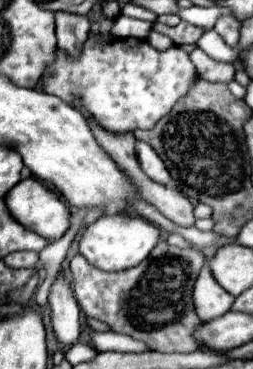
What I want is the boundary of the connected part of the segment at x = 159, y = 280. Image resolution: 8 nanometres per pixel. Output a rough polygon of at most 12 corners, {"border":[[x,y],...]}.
{"border":[[160,242],[104,272],[70,262],[86,318],[158,352],[202,350],[192,286],[206,258]]}

